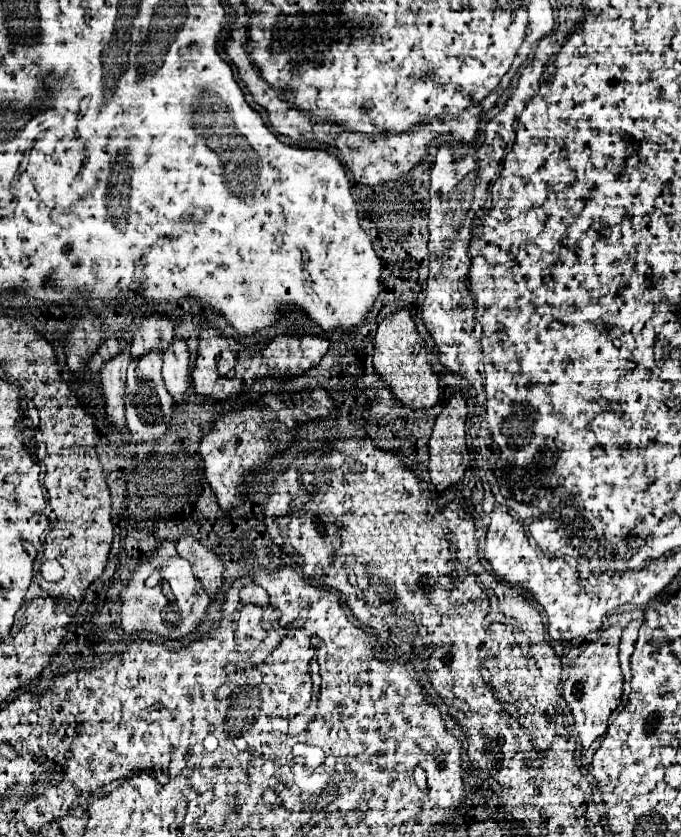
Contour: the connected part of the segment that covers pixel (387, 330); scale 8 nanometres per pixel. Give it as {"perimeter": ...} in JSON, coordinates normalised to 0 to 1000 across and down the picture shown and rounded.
{"perimeter":[[[586,368],[577,375],[565,378],[551,399],[551,421],[548,435],[551,442],[562,449],[577,471],[604,487],[630,487],[642,483],[645,476],[645,447],[636,447],[633,428],[636,423],[624,416],[624,406],[615,399],[609,382],[601,368]]]}

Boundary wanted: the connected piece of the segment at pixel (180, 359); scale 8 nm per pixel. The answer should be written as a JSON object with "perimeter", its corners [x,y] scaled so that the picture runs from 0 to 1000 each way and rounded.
{"perimeter":[[[254,404],[248,416],[239,421],[239,454],[254,473],[254,478],[266,480],[275,471],[278,461],[278,418],[269,404]]]}

